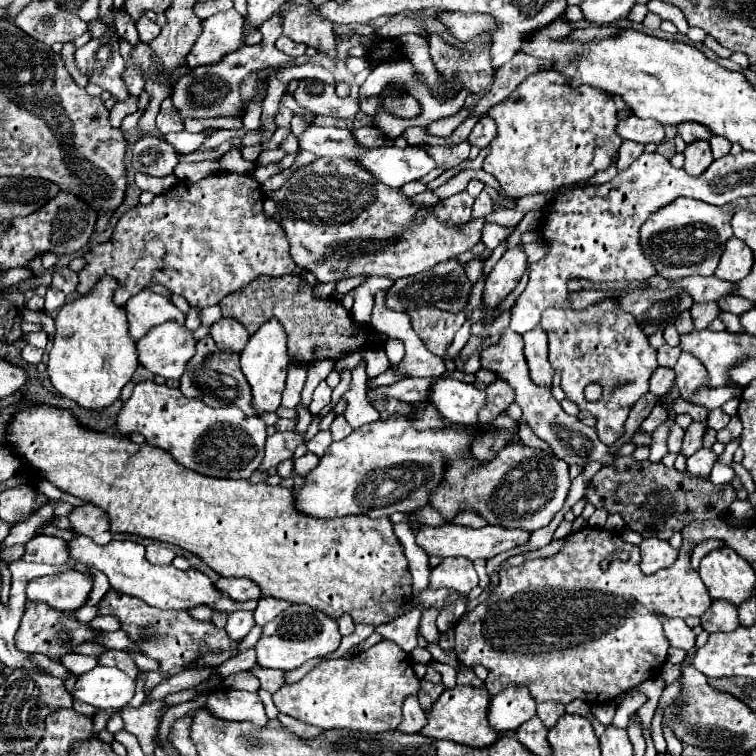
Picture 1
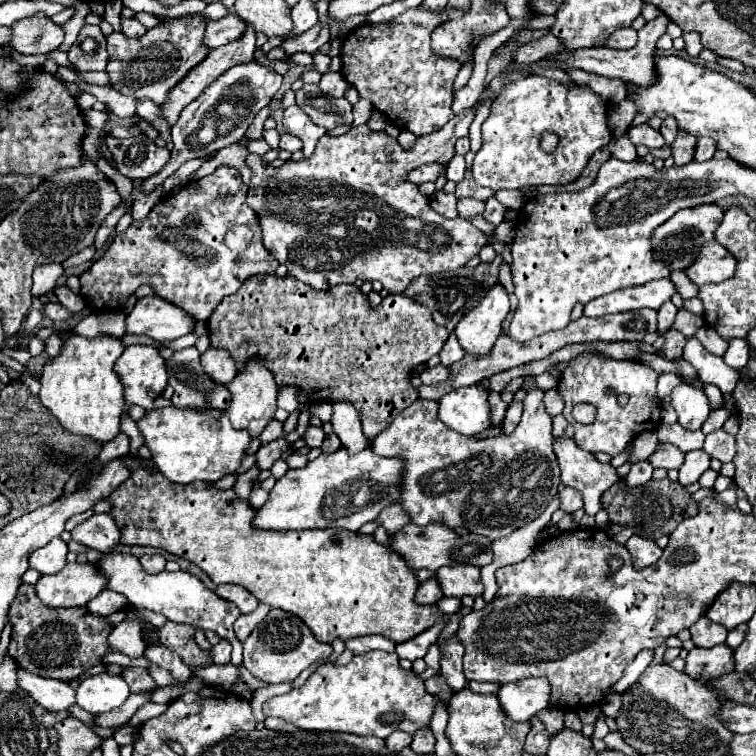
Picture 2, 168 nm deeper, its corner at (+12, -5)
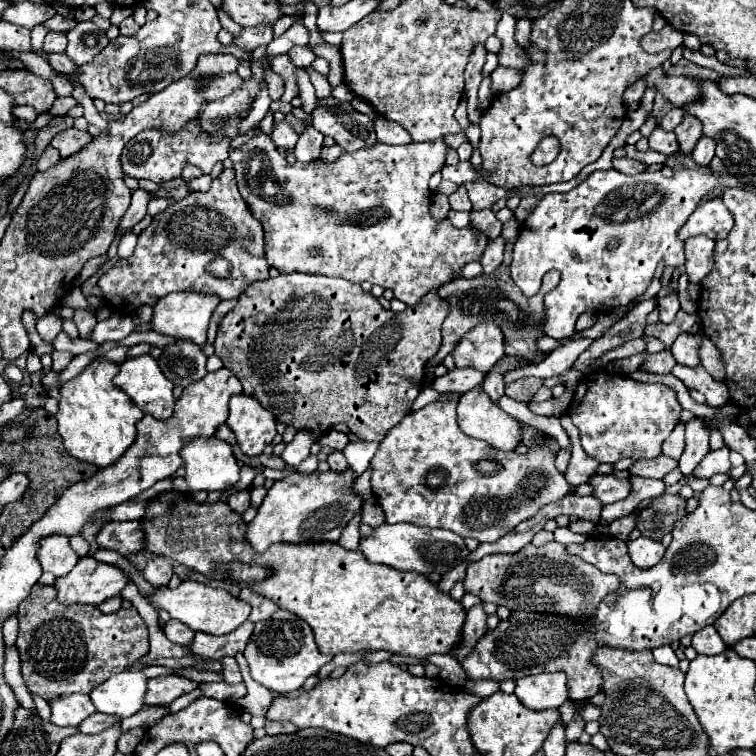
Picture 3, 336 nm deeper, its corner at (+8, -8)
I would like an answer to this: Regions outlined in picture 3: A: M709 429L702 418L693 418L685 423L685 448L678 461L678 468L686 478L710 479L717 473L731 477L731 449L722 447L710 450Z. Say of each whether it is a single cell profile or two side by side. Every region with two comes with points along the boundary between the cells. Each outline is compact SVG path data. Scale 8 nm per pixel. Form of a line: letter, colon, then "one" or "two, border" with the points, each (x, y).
A: two, border (710, 450), (695, 467), (692, 472), (693, 475)

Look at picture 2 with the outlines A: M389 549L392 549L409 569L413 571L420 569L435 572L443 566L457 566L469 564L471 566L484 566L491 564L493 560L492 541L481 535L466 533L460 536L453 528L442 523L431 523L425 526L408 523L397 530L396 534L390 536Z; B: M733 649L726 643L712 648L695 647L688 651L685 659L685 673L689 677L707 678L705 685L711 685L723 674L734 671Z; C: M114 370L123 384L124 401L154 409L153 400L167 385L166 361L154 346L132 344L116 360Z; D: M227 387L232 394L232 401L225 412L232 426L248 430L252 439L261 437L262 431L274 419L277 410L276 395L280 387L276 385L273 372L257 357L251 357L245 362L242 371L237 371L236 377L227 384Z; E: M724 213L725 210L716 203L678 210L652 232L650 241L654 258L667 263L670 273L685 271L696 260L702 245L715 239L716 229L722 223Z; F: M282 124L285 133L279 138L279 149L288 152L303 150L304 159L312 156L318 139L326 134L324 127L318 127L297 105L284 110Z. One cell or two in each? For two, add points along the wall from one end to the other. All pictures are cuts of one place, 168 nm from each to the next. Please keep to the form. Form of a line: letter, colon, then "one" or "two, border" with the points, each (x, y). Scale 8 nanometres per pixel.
A: one
B: one
C: one
D: one
E: one
F: two, border (285, 133), (289, 132), (295, 135), (301, 141), (303, 149)

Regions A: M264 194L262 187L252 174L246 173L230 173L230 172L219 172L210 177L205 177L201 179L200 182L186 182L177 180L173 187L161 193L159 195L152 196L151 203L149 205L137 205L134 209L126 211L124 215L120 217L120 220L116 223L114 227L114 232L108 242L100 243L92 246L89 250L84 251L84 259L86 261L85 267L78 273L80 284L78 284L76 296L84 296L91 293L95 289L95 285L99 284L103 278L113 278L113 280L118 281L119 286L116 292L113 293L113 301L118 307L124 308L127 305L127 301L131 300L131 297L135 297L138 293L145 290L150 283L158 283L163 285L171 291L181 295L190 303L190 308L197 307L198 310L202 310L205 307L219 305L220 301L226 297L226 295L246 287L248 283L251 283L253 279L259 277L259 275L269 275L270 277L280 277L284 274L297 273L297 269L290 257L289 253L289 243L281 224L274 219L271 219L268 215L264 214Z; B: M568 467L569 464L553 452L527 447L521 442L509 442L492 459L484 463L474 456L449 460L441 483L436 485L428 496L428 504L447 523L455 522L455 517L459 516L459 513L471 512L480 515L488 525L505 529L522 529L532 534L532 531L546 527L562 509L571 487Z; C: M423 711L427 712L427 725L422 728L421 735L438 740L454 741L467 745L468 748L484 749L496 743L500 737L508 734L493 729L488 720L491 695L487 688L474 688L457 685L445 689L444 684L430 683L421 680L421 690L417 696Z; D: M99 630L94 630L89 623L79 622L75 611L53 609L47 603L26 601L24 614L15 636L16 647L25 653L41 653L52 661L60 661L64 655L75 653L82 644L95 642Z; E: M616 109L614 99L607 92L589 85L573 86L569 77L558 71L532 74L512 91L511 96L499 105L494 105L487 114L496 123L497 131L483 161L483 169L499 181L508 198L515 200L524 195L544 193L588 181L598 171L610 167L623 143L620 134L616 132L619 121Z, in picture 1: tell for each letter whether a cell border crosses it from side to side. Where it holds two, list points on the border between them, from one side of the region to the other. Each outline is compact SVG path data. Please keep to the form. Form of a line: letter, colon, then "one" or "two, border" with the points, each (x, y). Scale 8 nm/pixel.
A: one
B: one
C: two, border (445, 689), (435, 701), (428, 712)
D: one
E: one

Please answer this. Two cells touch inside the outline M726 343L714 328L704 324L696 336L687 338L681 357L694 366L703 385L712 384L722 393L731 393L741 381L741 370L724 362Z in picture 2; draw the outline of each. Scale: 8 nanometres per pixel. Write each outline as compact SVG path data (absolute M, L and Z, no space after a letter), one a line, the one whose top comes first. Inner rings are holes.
M704 324L698 329L698 332L696 332L696 337L699 339L699 342L702 343L702 346L711 354L722 358L724 354L726 354L727 341L723 340L714 328L710 328L710 326Z
M694 336L687 338L681 355L696 369L703 385L712 384L722 393L731 393L740 382L741 370L728 366L720 356L711 354Z

